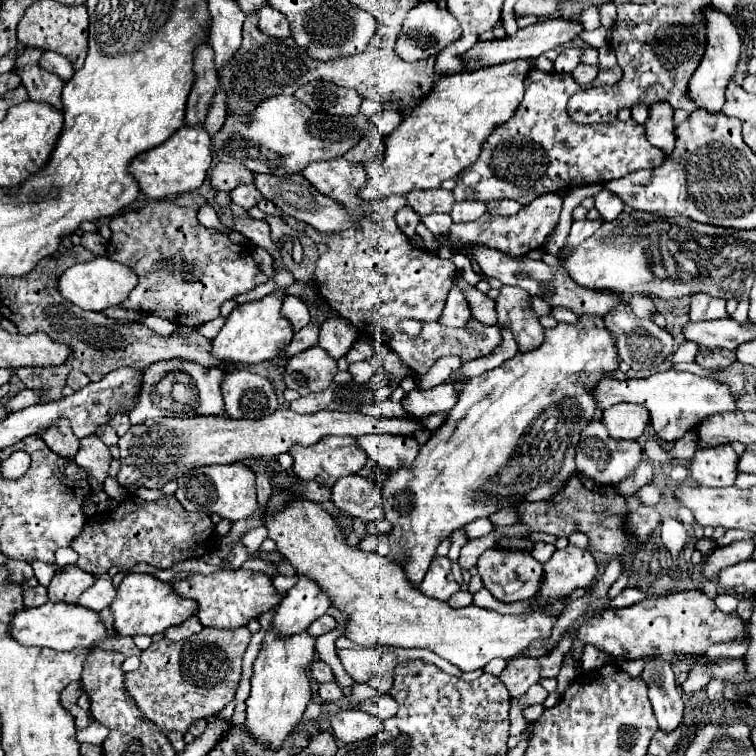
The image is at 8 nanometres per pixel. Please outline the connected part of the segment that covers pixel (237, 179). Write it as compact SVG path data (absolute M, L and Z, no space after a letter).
M220 162L210 172L210 180L212 180L212 186L216 190L230 192L232 188L236 188L240 184L254 182L254 172L248 170L246 166L240 166L240 162L232 162L232 164L222 164Z

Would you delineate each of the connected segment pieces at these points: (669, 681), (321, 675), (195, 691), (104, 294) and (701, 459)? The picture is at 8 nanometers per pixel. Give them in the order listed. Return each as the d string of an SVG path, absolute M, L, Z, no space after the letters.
M652 660L644 666L640 680L648 686L648 698L652 702L660 730L676 730L684 714L684 704L672 666L668 666L668 662Z
M322 660L312 662L312 676L314 676L320 684L322 684L322 682L334 682L334 680L336 680L332 668L330 668L326 662L322 662Z
M206 626L200 634L178 642L162 638L142 650L140 668L126 674L124 686L142 714L150 718L162 734L186 734L192 724L202 718L208 720L234 700L250 636L252 634L246 626L234 630Z
M98 256L90 262L80 262L70 266L60 278L58 278L58 292L70 300L72 304L76 304L78 308L84 310L94 310L100 312L108 306L118 306L124 298L128 298L130 290L136 286L136 274L132 274L132 270L128 270L128 266L114 262L106 256Z
M732 446L696 450L690 460L690 478L700 486L732 486L736 478L736 452Z

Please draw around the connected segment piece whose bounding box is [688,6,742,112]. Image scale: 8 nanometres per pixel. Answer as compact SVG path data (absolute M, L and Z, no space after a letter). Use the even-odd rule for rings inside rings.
M706 6L702 10L702 16L706 22L706 26L704 26L706 28L704 30L706 32L706 50L704 50L700 66L692 74L688 86L690 86L690 96L698 108L704 108L710 112L720 112L720 108L724 106L724 90L726 90L728 82L732 80L734 70L736 70L736 62L740 58L742 40L738 36L736 24L732 24L732 18L728 18L728 14L722 14L720 10Z

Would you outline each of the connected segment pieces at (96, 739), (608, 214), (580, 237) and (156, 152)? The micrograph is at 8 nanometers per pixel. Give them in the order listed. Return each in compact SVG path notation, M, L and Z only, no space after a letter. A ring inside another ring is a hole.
M92 720L88 728L84 728L84 730L80 730L76 734L76 738L78 738L78 742L90 742L90 744L98 744L100 746L106 740L108 734L110 734L110 730L108 730L106 724Z
M602 190L596 198L596 210L600 212L600 216L606 220L606 222L614 222L622 210L624 210L624 202L620 196L608 192L608 190Z
M580 220L580 222L574 222L572 224L572 230L570 230L570 236L566 240L568 246L574 246L574 244L580 244L584 242L588 236L592 236L598 228L600 228L602 220L596 220L596 222L590 222L590 220Z
M196 124L196 126L182 126L164 144L136 156L136 160L130 164L128 170L134 174L142 192L148 198L162 200L200 188L210 170L210 162L212 162L210 134L202 124Z

